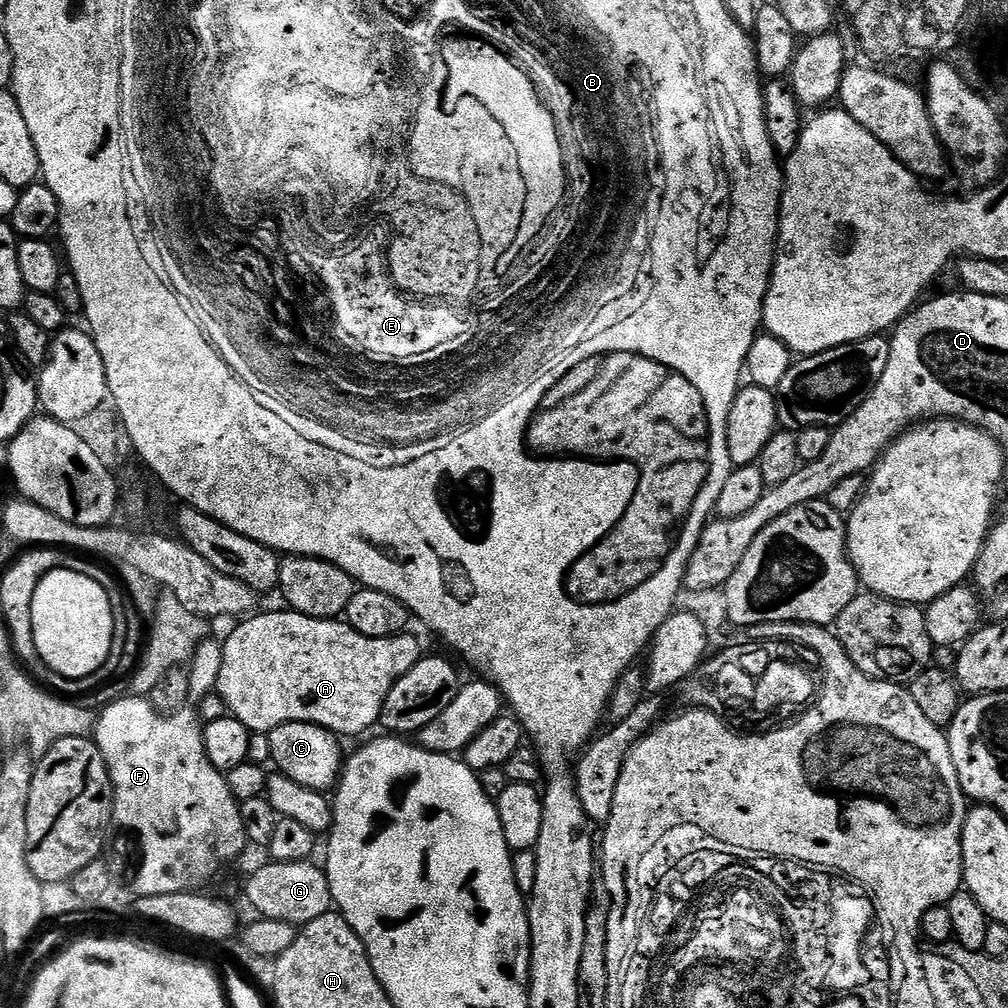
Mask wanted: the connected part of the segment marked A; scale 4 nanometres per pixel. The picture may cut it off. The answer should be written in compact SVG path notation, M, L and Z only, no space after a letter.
M291 610L283 611L264 612L261 616L256 616L257 614L249 615L229 634L228 641L226 639L223 641L224 657L222 658L222 668L216 675L215 691L225 700L227 711L242 721L252 734L258 734L258 732L267 734L273 728L286 723L287 720L302 720L307 724L317 724L330 732L336 733L337 737L340 738L356 736L359 732L366 731L372 723L375 725L380 719L380 711L386 702L386 694L390 692L396 679L402 674L406 674L406 670L410 670L416 665L417 660L421 659L422 651L420 652L419 642L414 637L408 636L409 634L374 638L373 636L360 634L358 630L354 630L348 623L341 622L336 618L307 616L301 612Z

